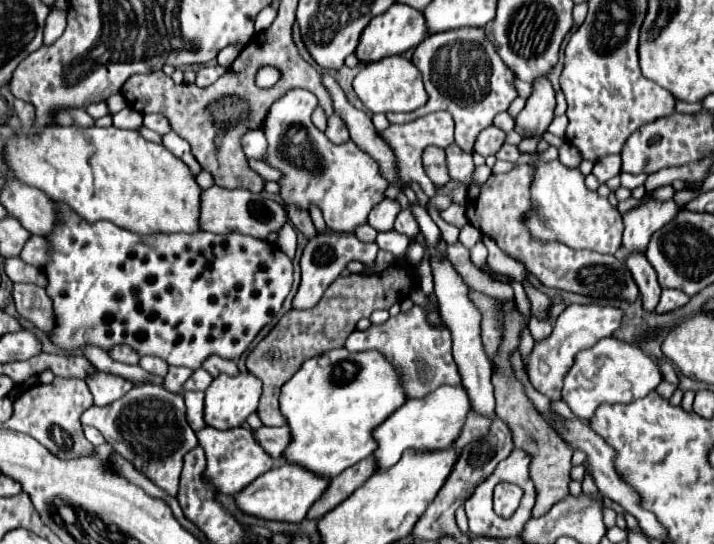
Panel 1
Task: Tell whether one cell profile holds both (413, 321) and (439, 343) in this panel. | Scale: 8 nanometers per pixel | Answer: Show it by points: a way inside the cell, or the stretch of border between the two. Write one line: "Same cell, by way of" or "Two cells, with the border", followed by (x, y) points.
Same cell, by way of (423, 327), (439, 340)

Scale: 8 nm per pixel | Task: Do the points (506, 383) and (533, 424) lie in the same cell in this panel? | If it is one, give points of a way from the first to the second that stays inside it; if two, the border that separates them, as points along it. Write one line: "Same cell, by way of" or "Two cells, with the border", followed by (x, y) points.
Same cell, by way of (521, 406)

